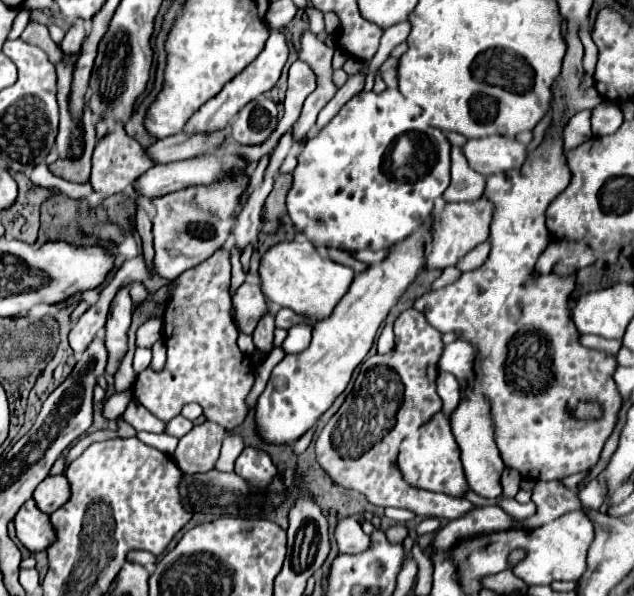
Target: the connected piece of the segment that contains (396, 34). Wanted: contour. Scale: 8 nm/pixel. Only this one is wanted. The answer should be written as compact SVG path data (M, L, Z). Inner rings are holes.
M405 21L405 23L399 23L399 25L391 25L391 29L385 29L385 31L383 31L379 51L377 51L375 57L369 61L369 75L367 75L365 91L373 89L373 81L375 81L377 69L379 69L381 63L389 57L389 53L393 51L393 47L399 45L399 43L403 43L407 35L409 35L409 23L407 23L407 21Z

